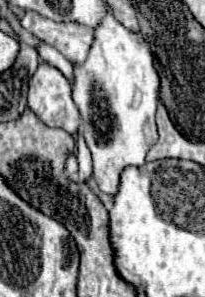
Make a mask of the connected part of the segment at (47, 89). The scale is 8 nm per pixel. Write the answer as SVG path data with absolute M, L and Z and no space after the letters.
M39 64L29 82L29 108L47 126L63 128L75 134L79 128L79 110L71 96L69 80L51 64Z

